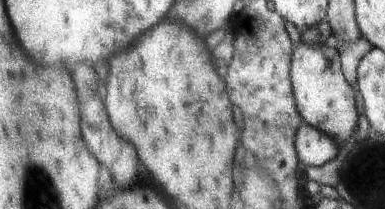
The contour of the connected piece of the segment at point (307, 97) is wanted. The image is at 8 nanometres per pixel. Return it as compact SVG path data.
M301 42L293 54L293 84L297 104L305 122L335 138L343 146L355 128L359 130L359 106L355 90L343 74L341 56L335 43L319 48Z

